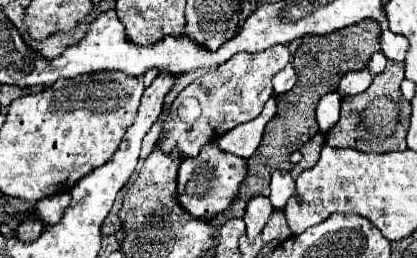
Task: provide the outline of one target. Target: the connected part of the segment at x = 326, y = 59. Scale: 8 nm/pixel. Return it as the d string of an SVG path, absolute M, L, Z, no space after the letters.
M363 20L359 24L353 24L353 26L341 28L331 34L323 34L323 36L303 36L301 38L301 46L297 48L295 58L293 58L293 66L297 70L301 70L301 76L293 90L277 96L277 114L271 122L267 122L265 134L263 134L263 140L259 144L257 152L247 160L249 172L241 184L239 196L233 200L233 204L227 212L217 214L217 218L213 218L217 224L225 222L229 218L243 218L245 206L253 196L259 196L259 194L269 196L269 178L271 178L273 170L291 170L289 154L293 150L299 150L309 138L313 138L319 132L319 126L315 120L315 108L317 108L319 98L327 92L335 92L337 82L343 74L365 68L369 64L373 52L381 50L379 38L381 38L381 28L375 20Z

